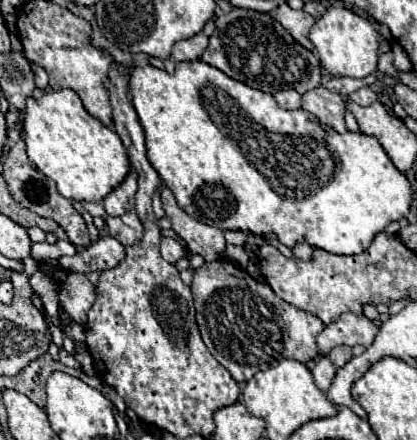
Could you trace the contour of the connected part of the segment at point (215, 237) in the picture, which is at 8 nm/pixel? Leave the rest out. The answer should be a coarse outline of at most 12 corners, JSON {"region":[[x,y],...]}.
{"region":[[166,186],[160,198],[172,230],[206,262],[226,248],[222,230],[192,220]]}

